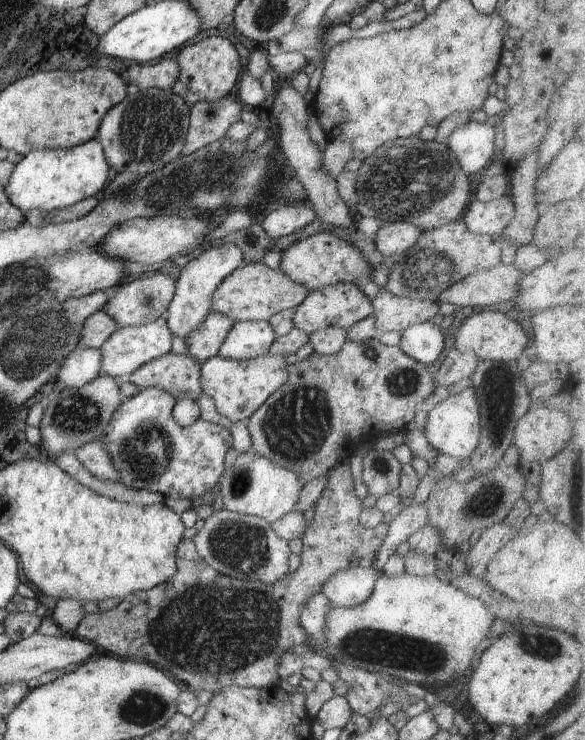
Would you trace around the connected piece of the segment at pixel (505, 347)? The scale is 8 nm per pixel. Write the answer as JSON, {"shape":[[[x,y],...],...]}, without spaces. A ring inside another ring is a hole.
{"shape":[[[482,311],[468,317],[458,328],[454,337],[454,349],[459,351],[472,350],[479,359],[489,361],[511,361],[518,358],[526,350],[528,336],[520,328],[521,324],[498,311]]]}

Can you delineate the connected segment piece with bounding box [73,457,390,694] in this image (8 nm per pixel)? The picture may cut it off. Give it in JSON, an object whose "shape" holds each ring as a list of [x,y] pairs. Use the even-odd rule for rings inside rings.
{"shape":[[[346,457],[330,472],[331,478],[315,506],[314,517],[301,536],[301,565],[296,571],[289,572],[273,583],[235,579],[214,570],[201,557],[193,539],[183,538],[175,560],[177,571],[172,578],[150,590],[129,594],[113,609],[86,613],[73,634],[100,646],[109,655],[148,661],[174,675],[180,684],[196,692],[209,690],[215,694],[221,688],[232,685],[256,688],[279,686],[277,669],[280,657],[294,646],[309,641],[305,628],[300,624],[302,605],[313,594],[319,593],[333,574],[354,567],[370,567],[390,530],[390,524],[383,521],[373,529],[367,529],[359,521],[364,504],[356,496],[348,459]]]}

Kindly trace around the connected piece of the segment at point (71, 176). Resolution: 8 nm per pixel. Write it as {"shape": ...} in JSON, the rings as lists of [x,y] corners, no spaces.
{"shape":[[[91,138],[69,149],[36,149],[23,156],[22,160],[14,165],[5,191],[10,202],[23,212],[34,209],[50,212],[72,206],[88,197],[100,196],[110,181],[108,178],[110,167],[97,138]]]}

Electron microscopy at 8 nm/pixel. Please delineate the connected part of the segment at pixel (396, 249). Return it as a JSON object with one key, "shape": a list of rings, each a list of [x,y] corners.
{"shape":[[[407,222],[383,223],[373,236],[374,244],[384,256],[400,255],[415,243],[421,232]]]}

